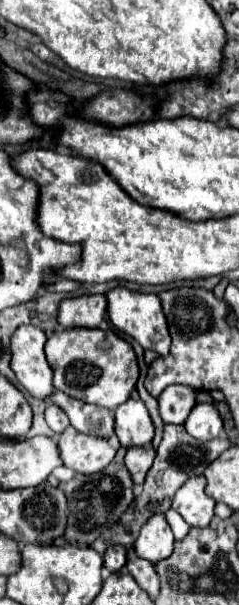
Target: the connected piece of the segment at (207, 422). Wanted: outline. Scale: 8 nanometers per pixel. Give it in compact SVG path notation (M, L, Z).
M195 404L185 420L185 428L197 440L213 440L219 436L223 422L213 404Z

